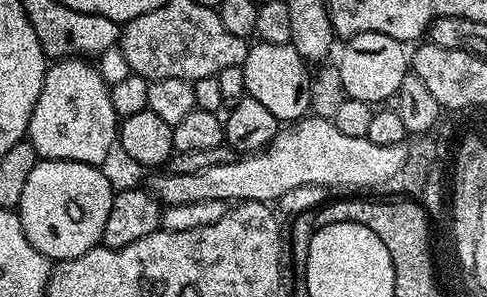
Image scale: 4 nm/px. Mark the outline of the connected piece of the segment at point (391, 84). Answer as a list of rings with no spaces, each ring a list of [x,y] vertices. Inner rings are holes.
[[[359,33],[344,40],[345,48],[341,51],[341,60],[336,60],[336,67],[343,80],[343,89],[348,98],[363,101],[370,105],[384,104],[387,97],[397,93],[403,77],[410,74],[411,55],[406,44],[395,37],[383,33]]]

